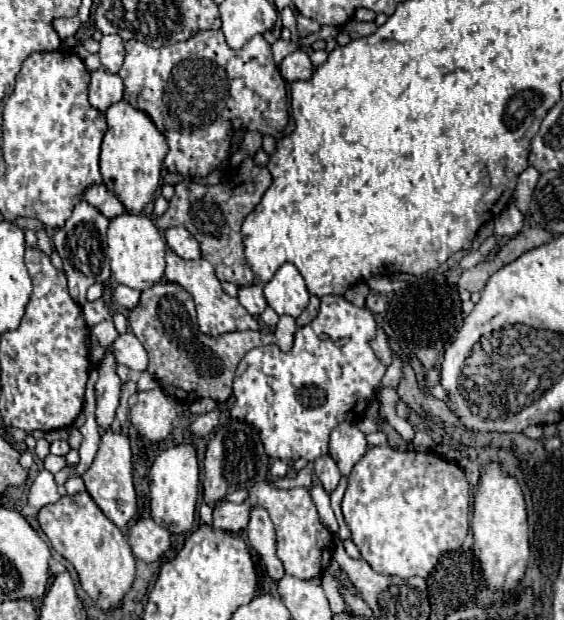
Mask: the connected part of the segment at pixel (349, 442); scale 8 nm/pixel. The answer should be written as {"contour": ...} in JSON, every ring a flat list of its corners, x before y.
{"contour":[[340,423,330,435,330,457,336,461,344,477,350,475,352,467,366,455,366,435,354,423]]}

